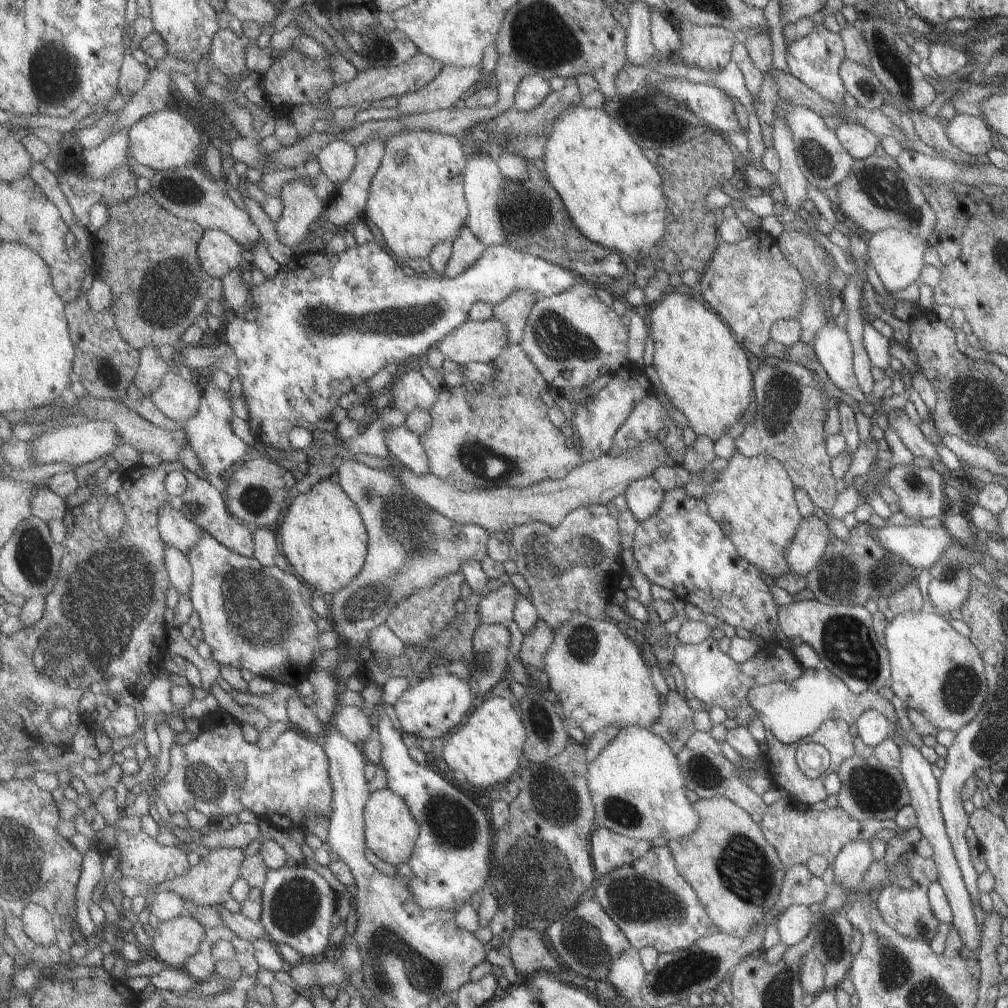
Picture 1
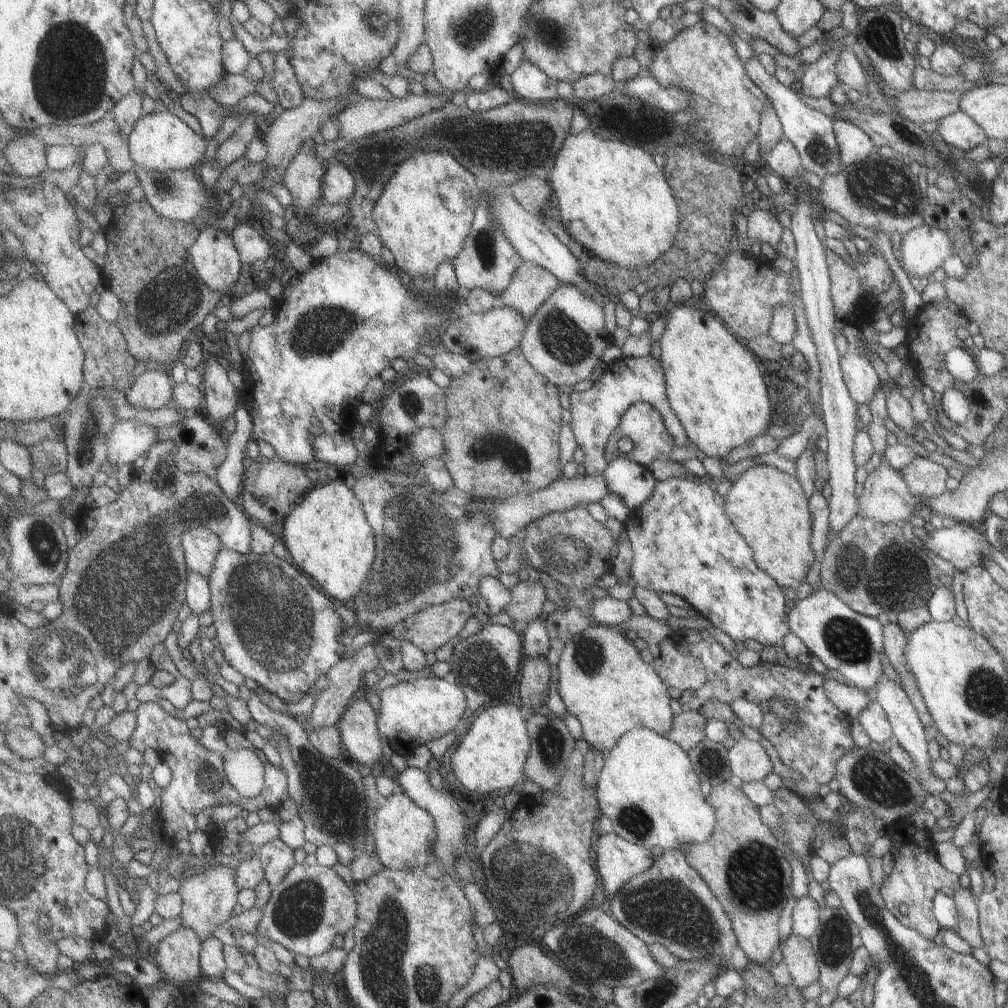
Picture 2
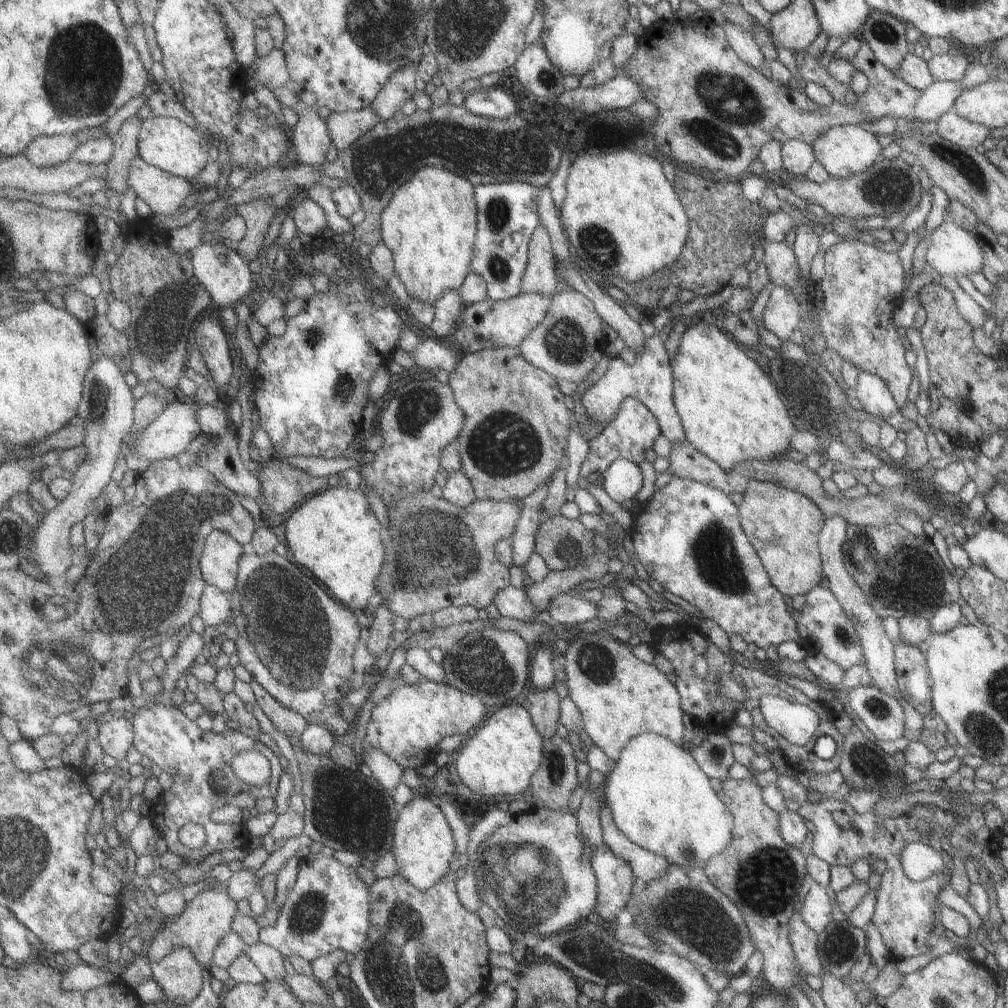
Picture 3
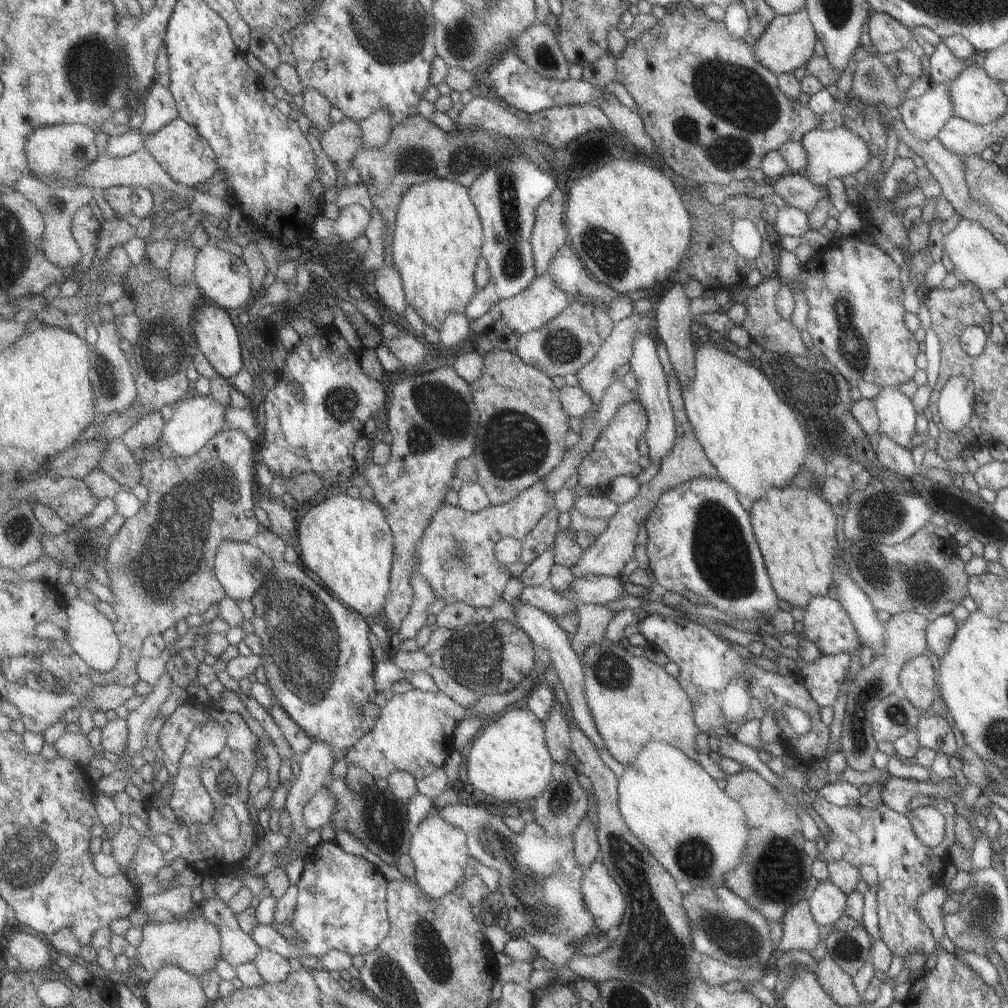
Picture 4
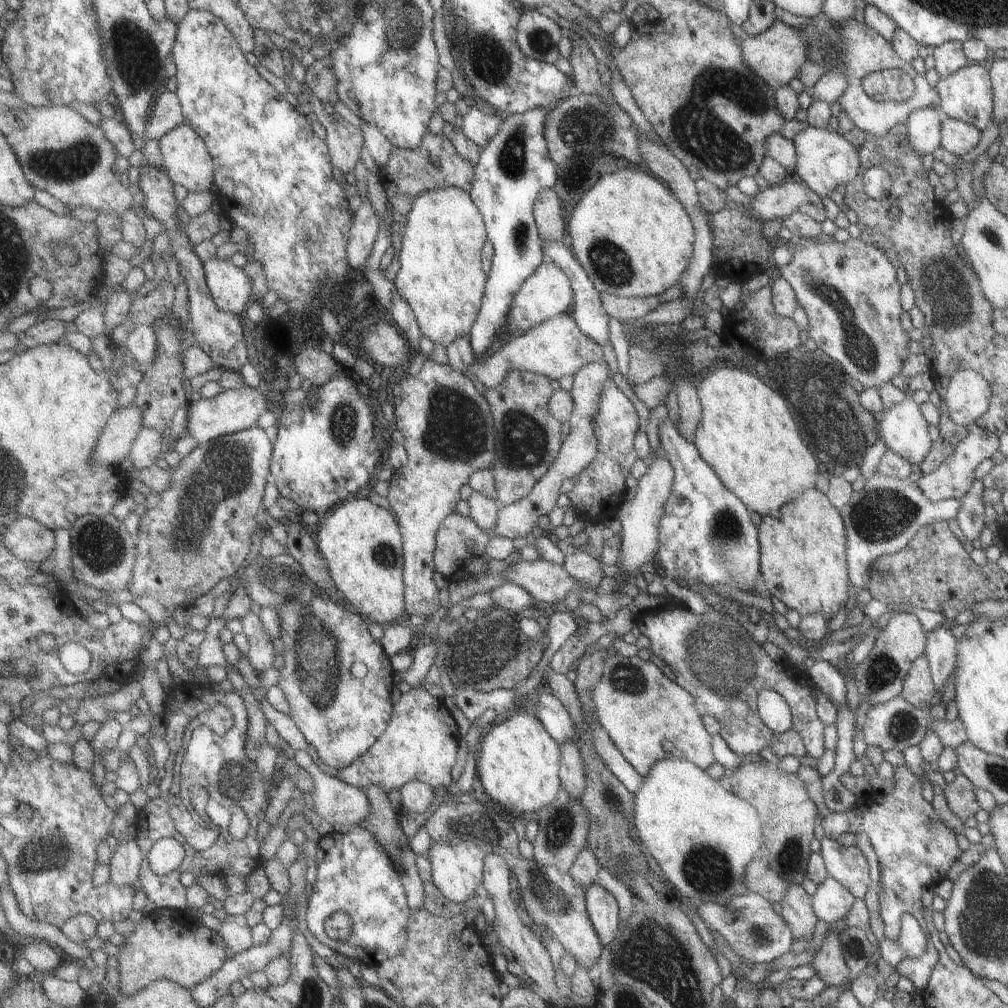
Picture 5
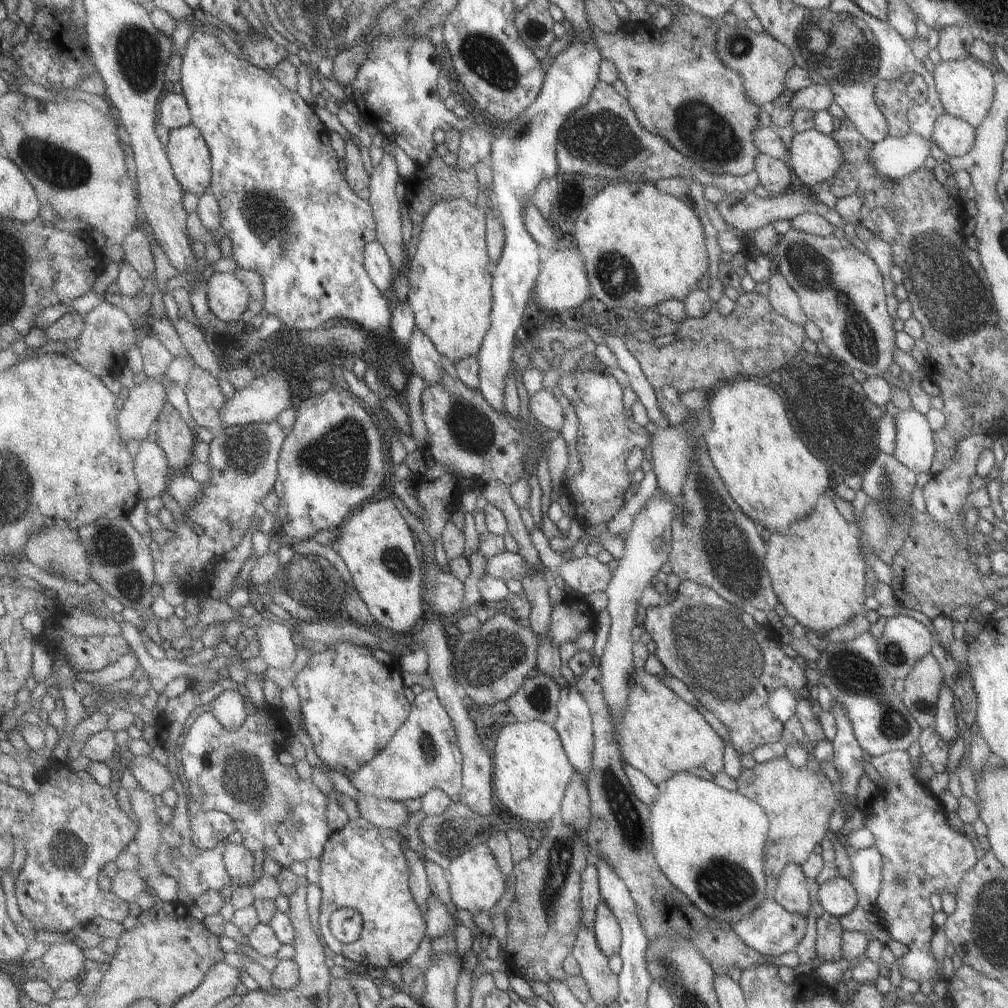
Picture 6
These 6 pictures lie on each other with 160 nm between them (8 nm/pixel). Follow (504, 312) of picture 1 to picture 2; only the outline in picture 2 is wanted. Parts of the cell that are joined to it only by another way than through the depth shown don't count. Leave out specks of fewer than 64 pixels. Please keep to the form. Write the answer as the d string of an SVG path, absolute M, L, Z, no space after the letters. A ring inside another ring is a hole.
M524 261L507 290L496 297L496 307L515 308L525 316L525 320L531 321L558 286L558 279L549 270L535 262Z

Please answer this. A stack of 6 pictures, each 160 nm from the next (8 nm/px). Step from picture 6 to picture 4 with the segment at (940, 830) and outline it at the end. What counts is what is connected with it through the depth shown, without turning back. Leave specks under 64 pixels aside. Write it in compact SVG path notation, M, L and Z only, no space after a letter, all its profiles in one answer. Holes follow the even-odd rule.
M913 796L908 801L906 811L913 811L921 806L931 806L935 809L941 810L945 828L943 840L936 846L927 847L923 846L913 830L908 820L907 813L899 813L886 808L884 805L879 804L877 808L870 810L863 808L860 805L850 805L847 807L837 807L829 804L823 798L816 798L811 804L811 812L815 812L815 816L823 822L823 826L827 828L827 835L825 848L819 852L817 859L823 862L835 862L843 860L855 868L863 865L871 865L877 871L877 885L875 896L875 914L876 922L878 925L878 932L880 933L880 940L885 944L885 947L892 956L905 956L909 950L917 952L925 952L925 954L932 958L935 953L935 942L931 936L931 932L922 922L915 910L916 901L919 900L921 894L925 894L927 890L931 890L933 886L937 886L941 880L945 866L949 863L948 849L955 843L955 836L953 832L955 820L955 808L949 799L931 798L925 796Z

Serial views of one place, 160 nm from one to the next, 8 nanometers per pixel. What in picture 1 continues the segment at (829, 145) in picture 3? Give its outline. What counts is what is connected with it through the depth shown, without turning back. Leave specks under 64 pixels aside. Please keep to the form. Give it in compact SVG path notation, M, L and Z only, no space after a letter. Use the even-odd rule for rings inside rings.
M839 124L833 132L839 144L853 160L867 158L881 140L859 124Z

